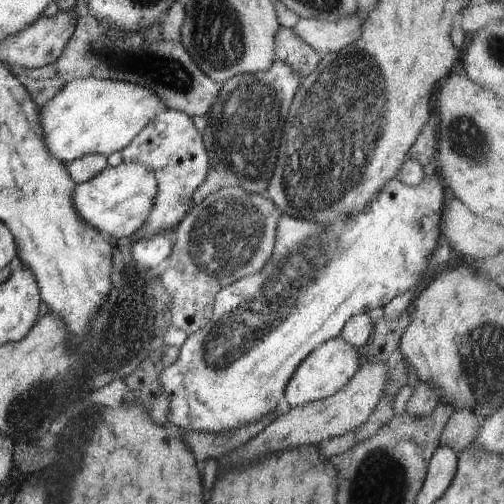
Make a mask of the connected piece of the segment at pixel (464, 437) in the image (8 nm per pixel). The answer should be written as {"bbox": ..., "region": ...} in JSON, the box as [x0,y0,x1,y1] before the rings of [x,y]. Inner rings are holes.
{"bbox":[439,408,483,453],"region":[[[468,408],[455,409],[440,435],[439,446],[450,446],[456,453],[466,450],[476,440],[483,419]]]}

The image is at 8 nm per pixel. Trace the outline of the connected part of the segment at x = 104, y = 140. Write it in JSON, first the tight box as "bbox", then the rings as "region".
{"bbox":[40,78,163,165],"region":[[[76,78],[65,83],[62,90],[49,100],[49,106],[40,109],[40,126],[44,132],[44,140],[46,140],[46,148],[50,152],[50,156],[58,158],[60,162],[69,165],[76,158],[80,158],[87,154],[109,156],[113,152],[121,152],[126,148],[138,134],[140,130],[152,122],[156,115],[162,109],[163,105],[158,96],[148,88],[130,82],[120,82],[108,79],[97,78]]]}

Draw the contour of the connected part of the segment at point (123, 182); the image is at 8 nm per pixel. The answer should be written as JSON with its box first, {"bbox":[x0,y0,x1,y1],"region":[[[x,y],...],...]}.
{"bbox":[74,162,158,238],"region":[[[132,162],[129,165],[121,163],[115,167],[107,166],[97,174],[92,180],[80,183],[74,187],[74,208],[78,212],[78,216],[99,233],[109,237],[123,238],[124,236],[132,236],[139,233],[143,228],[144,221],[150,216],[156,195],[158,194],[158,182],[154,172],[146,169],[144,166]]]}

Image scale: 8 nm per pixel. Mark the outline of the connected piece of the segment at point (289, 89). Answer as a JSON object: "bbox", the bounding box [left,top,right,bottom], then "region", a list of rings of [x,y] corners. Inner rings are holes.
{"bbox":[193,59,301,203],"region":[[[277,59],[266,72],[240,74],[221,85],[220,94],[206,116],[207,125],[201,134],[210,168],[206,180],[193,194],[194,203],[202,202],[210,193],[224,187],[242,187],[254,194],[262,194],[266,190],[276,166],[288,106],[301,81],[301,75],[286,62]]]}

